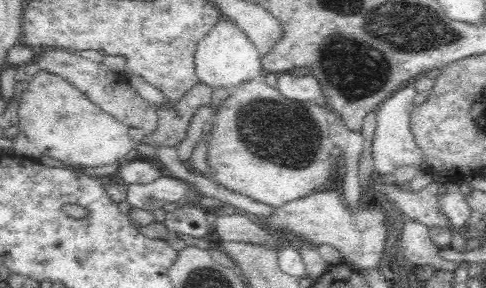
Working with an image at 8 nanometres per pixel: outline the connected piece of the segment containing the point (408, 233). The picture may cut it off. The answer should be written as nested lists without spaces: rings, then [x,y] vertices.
[[[406,220],[400,250],[406,258],[406,262],[414,264],[416,268],[422,264],[436,266],[436,272],[438,270],[452,270],[454,272],[458,268],[458,264],[448,262],[448,260],[440,260],[436,256],[438,246],[430,240],[430,228],[416,222],[416,220]]]

